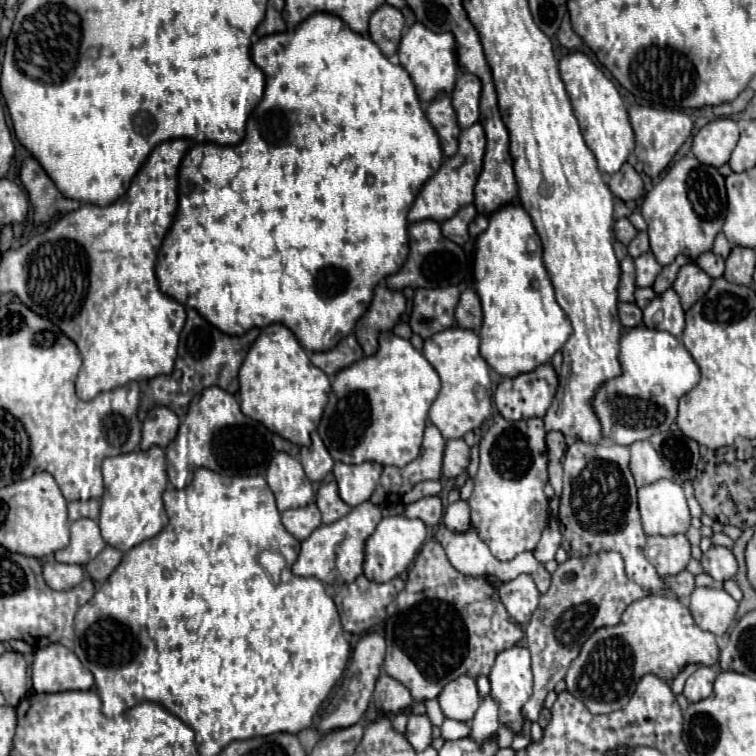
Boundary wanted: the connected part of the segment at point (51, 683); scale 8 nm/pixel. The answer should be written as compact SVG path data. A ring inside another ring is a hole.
M49 644L35 652L33 660L35 692L65 692L93 688L93 674L63 644Z

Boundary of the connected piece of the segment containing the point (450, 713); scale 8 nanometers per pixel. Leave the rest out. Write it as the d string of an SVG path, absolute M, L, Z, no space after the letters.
M459 676L455 682L449 682L439 694L439 704L445 718L469 722L479 708L479 692L475 688L475 678Z

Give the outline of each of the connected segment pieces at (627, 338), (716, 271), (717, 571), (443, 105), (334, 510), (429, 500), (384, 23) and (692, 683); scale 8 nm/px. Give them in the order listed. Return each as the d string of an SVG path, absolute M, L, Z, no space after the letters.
M635 326L621 334L619 362L621 376L603 382L591 406L603 426L603 440L631 446L637 440L669 430L677 418L679 398L699 384L699 368L681 340L647 326Z
M703 252L695 264L699 268L703 268L711 278L719 278L723 276L723 270L725 270L725 260L719 256L719 254L713 254L713 252Z
M711 546L707 552L703 552L701 566L703 566L703 572L713 576L715 580L733 578L737 572L737 562L733 552L723 546Z
M451 98L433 100L427 108L427 120L435 128L443 154L453 156L457 152L457 138L459 138L459 126L455 118L455 110L451 106Z
M335 482L323 484L323 486L317 490L317 508L321 510L323 524L331 524L331 522L339 520L341 516L345 516L345 514L351 510L351 508L339 498L339 494L337 494L337 484L335 484Z
M427 496L405 506L407 518L419 518L427 526L437 526L441 522L441 514L443 514L443 504L439 496Z
M383 4L379 6L379 10L373 12L369 20L369 36L387 58L391 58L397 52L403 26L403 14L389 4Z
M699 666L685 682L685 690L683 690L683 696L689 700L689 702L699 702L703 698L707 698L713 690L713 682L717 678L717 672L709 666Z

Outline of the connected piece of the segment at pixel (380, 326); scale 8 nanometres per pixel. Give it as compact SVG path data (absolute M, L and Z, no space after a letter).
M379 284L375 288L371 306L355 326L355 336L365 356L375 354L379 332L391 330L399 322L403 312L405 312L405 296L399 290L391 290Z

